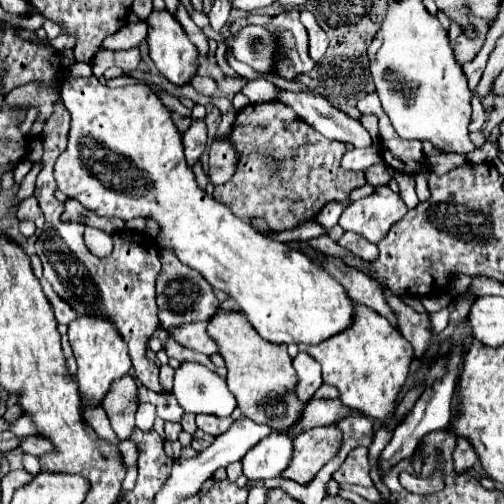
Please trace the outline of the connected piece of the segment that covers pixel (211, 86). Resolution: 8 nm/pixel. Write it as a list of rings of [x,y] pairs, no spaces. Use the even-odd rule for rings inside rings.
[[[197,75],[191,85],[193,85],[199,93],[203,93],[203,95],[207,95],[207,97],[211,97],[211,95],[217,91],[217,83],[215,83],[213,77],[201,77],[201,75]]]

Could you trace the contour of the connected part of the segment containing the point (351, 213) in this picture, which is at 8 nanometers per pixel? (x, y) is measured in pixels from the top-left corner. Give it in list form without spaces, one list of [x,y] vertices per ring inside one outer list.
[[[383,185],[377,187],[373,195],[347,206],[338,224],[345,231],[359,233],[367,241],[379,243],[389,233],[391,225],[397,223],[405,213],[407,207],[401,197]]]

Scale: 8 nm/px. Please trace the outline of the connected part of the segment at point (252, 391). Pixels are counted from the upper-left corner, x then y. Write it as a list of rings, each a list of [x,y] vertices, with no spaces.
[[[217,311],[209,321],[207,333],[219,345],[219,353],[229,369],[229,391],[237,397],[239,409],[245,417],[269,425],[281,433],[285,433],[293,423],[297,423],[297,419],[301,419],[305,403],[297,399],[297,373],[293,371],[293,359],[287,355],[285,345],[267,343],[257,335],[257,331],[253,331],[253,325],[241,313],[233,311]]]

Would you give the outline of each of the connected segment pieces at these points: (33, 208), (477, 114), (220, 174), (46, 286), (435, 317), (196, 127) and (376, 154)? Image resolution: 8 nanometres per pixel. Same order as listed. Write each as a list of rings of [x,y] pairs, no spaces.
[[[29,197],[29,199],[21,201],[21,205],[17,209],[17,217],[19,217],[19,221],[33,221],[39,229],[43,227],[43,213],[41,213],[35,197]]]
[[[473,97],[471,105],[473,105],[473,117],[471,117],[469,131],[481,131],[483,123],[485,123],[485,109],[483,109],[483,105],[481,105],[481,101],[477,97]]]
[[[215,137],[213,145],[209,147],[209,175],[211,183],[227,183],[233,177],[237,167],[237,149],[231,143],[231,137]]]
[[[43,277],[41,279],[41,285],[43,285],[43,291],[45,291],[45,295],[47,295],[47,299],[51,301],[51,305],[53,305],[53,311],[55,311],[55,319],[59,321],[59,323],[71,323],[73,319],[77,319],[77,313],[73,311],[73,309],[69,309],[69,305],[53,291],[53,287],[51,287],[51,283]]]
[[[449,307],[439,311],[439,313],[431,313],[431,329],[433,329],[433,333],[439,335],[447,327],[447,321],[449,321]]]
[[[199,121],[199,123],[191,123],[189,131],[185,131],[183,135],[183,145],[185,145],[185,157],[187,157],[187,163],[189,167],[193,167],[203,151],[205,151],[205,141],[207,141],[207,129],[205,129],[205,123]]]
[[[373,145],[367,149],[351,149],[343,155],[341,167],[347,171],[363,171],[381,161],[381,147]]]

